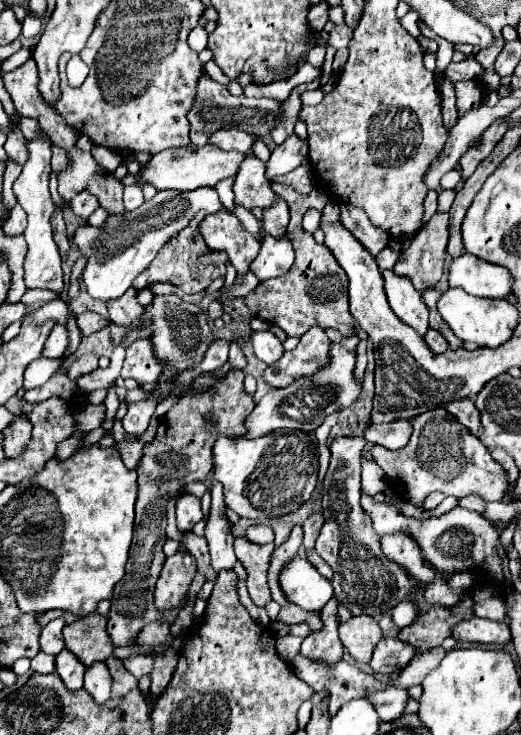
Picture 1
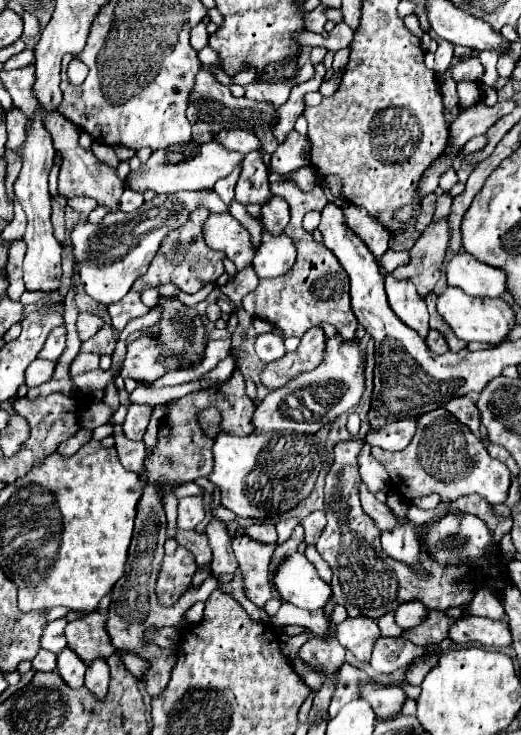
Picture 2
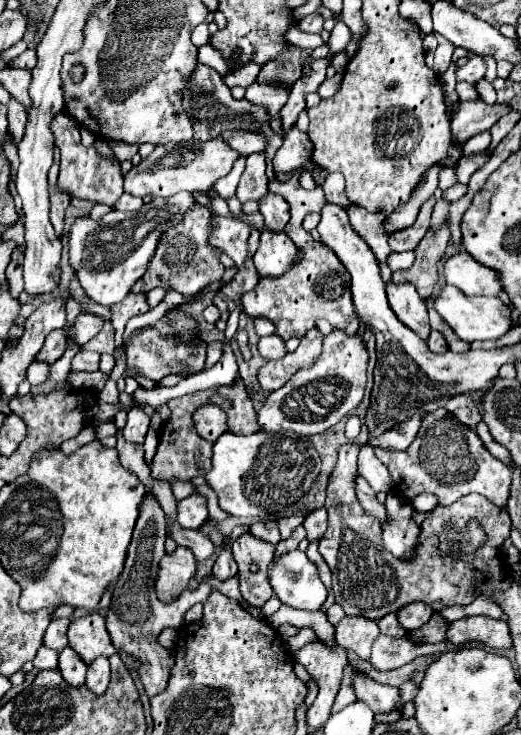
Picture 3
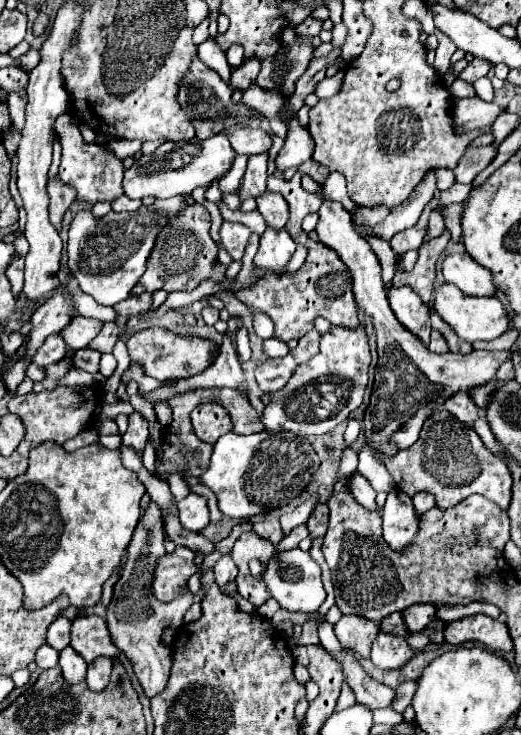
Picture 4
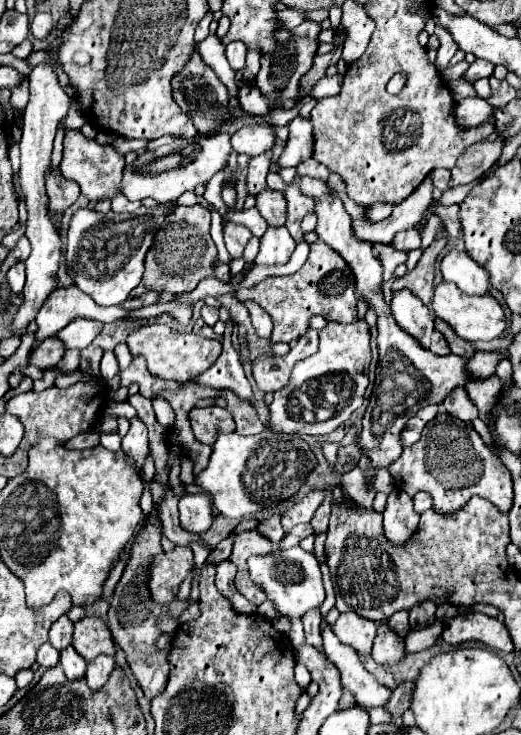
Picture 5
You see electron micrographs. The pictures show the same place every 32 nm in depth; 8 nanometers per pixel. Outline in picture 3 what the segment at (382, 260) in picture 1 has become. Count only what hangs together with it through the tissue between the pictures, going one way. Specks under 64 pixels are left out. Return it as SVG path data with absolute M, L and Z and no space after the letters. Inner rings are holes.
M390 252L386 264L390 270L398 270L398 268L408 268L412 260L414 260L414 252Z

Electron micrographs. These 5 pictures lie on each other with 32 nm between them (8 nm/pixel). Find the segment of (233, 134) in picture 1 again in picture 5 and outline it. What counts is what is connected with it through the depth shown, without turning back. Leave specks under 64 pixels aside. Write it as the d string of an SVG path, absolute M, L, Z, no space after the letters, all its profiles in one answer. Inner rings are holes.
M242 126L240 130L230 136L232 146L238 154L258 156L262 152L268 152L274 146L274 132L270 126Z

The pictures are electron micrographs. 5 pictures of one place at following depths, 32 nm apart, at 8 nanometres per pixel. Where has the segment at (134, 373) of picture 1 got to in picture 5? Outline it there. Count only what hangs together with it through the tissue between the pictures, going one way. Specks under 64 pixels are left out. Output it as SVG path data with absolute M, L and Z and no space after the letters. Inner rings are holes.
M150 324L150 326L142 326L138 330L132 330L126 344L130 348L132 358L146 360L148 372L152 376L158 376L162 380L176 380L176 382L192 380L194 376L208 370L216 362L216 358L220 356L220 350L222 350L218 340L210 340L210 338L196 336L196 334L180 334L162 324Z

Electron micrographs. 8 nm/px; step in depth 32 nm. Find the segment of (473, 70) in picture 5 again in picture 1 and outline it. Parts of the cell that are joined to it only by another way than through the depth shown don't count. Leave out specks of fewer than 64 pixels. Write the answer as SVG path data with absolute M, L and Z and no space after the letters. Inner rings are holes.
M466 58L462 62L450 62L442 72L442 76L450 82L472 80L472 78L480 78L482 74L484 74L484 68L474 58Z

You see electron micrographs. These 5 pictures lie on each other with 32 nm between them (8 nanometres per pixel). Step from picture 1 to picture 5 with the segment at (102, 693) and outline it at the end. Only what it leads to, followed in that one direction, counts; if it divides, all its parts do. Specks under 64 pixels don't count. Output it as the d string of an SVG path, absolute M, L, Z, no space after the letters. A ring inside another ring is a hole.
M98 656L96 660L92 660L88 664L88 670L86 670L88 686L90 688L102 688L110 678L112 668L114 668L114 658L112 656Z

